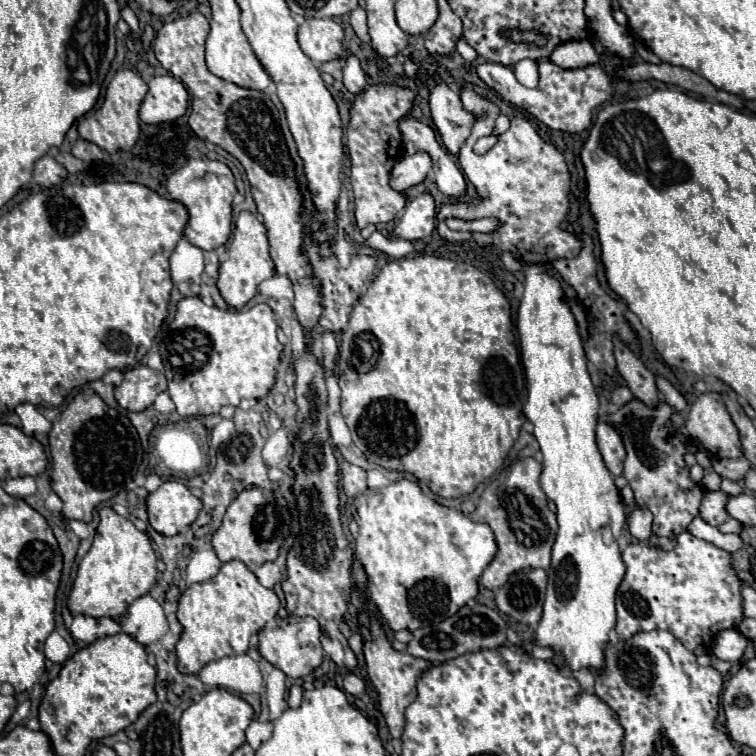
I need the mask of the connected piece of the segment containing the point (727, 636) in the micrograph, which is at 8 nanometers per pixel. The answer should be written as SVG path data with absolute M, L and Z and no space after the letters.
M730 628L730 630L724 630L716 636L716 640L712 644L712 654L718 656L720 660L734 664L742 658L746 646L748 646L748 638L740 630Z

